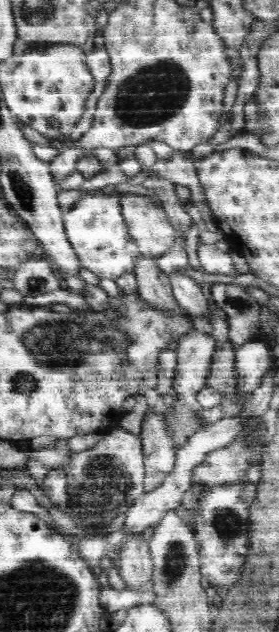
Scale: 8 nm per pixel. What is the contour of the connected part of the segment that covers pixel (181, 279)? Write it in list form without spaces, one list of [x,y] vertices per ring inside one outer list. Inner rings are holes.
[[[175,270],[168,276],[177,304],[193,318],[209,316],[211,320],[212,307],[205,299],[199,282],[195,282],[193,278],[189,278],[189,274],[179,270]]]

